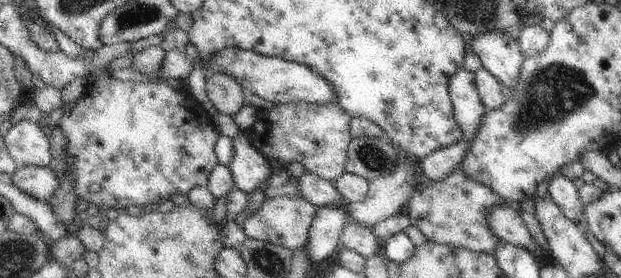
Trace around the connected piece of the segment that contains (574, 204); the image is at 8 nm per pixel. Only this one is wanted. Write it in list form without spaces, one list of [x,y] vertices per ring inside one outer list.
[[[561,173],[555,175],[548,183],[548,195],[559,206],[565,217],[575,223],[581,220],[584,204],[579,199],[578,189]]]

